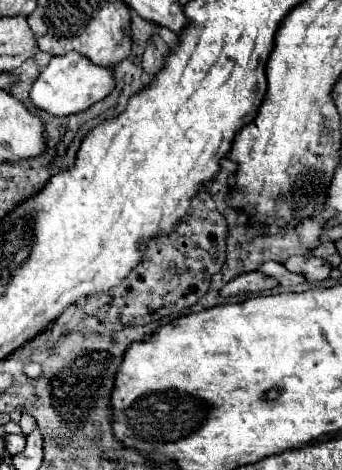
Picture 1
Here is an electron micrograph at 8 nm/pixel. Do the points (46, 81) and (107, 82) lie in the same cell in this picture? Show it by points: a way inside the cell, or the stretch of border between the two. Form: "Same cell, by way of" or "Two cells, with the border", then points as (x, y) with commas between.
Same cell, by way of (64, 85), (86, 82)

